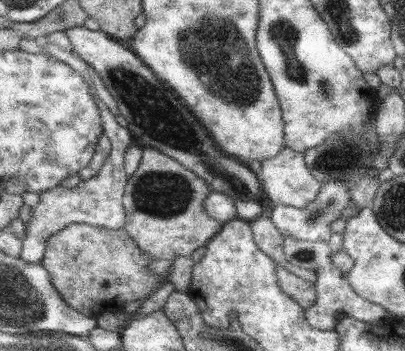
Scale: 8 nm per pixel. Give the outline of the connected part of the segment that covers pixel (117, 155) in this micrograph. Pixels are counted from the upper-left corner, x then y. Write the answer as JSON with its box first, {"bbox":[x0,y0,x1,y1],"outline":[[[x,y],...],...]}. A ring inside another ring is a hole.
{"bbox":[21,40,132,264],"outline":[[[42,40],[41,44],[47,54],[69,65],[88,83],[88,91],[94,97],[99,108],[103,132],[111,142],[111,151],[106,157],[104,164],[97,170],[97,178],[80,181],[78,185],[72,188],[64,187],[61,184],[56,185],[53,189],[45,190],[39,194],[40,202],[38,202],[36,208],[32,209],[32,217],[25,223],[26,238],[21,240],[21,257],[28,264],[41,262],[45,253],[46,241],[52,235],[56,235],[58,231],[62,231],[66,226],[72,224],[72,222],[76,222],[76,224],[84,222],[90,226],[100,226],[111,230],[123,229],[127,218],[122,204],[128,179],[125,175],[125,152],[132,144],[132,134],[128,127],[121,126],[116,121],[116,117],[110,112],[110,109],[98,98],[92,74],[88,70],[89,65],[78,54],[66,52],[56,44],[46,42],[45,40]]]}

